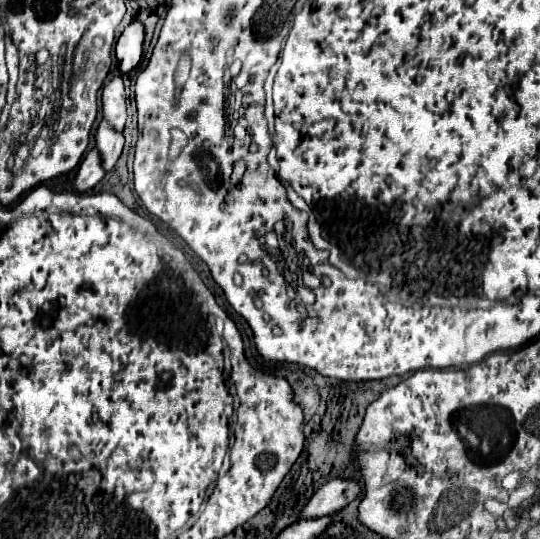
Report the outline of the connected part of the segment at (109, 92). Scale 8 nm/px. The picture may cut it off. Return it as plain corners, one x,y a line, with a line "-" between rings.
112,77
102,89
102,113
116,129
124,129
126,123
126,93
122,77

